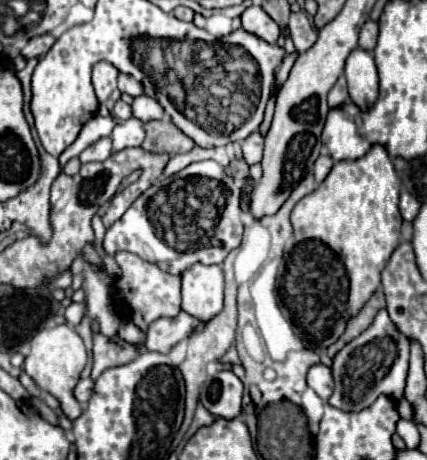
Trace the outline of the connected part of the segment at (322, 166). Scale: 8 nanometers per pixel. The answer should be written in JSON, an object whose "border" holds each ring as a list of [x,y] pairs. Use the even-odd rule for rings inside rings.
{"border":[[[320,156],[320,158],[316,160],[314,176],[316,176],[316,182],[318,182],[318,184],[328,176],[328,172],[332,170],[332,166],[334,166],[334,160],[332,160],[330,156]]]}

